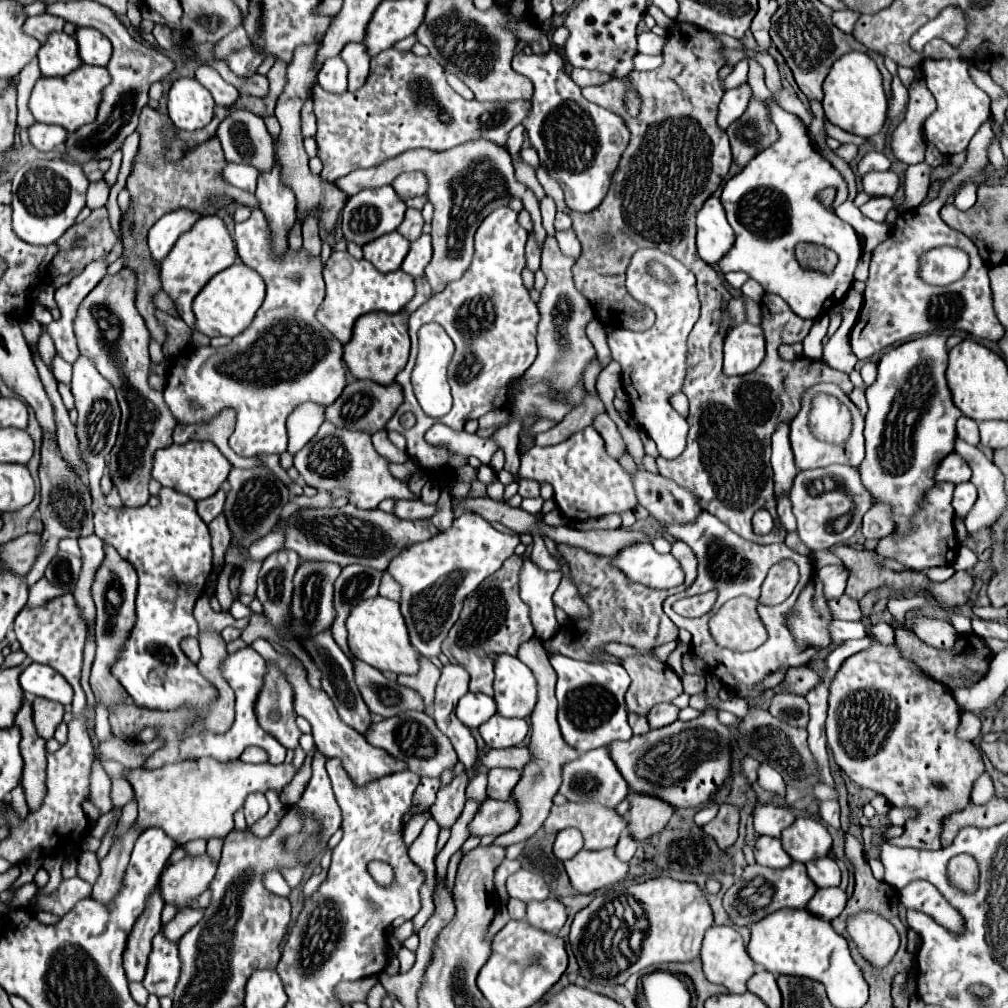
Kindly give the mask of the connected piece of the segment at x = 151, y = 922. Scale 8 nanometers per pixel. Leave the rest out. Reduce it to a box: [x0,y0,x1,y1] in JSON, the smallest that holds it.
[123,890,163,982]

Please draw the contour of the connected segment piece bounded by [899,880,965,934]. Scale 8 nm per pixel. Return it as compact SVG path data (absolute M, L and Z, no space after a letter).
M925 880L911 882L899 894L901 894L901 902L905 904L905 908L915 908L915 910L929 914L931 918L935 918L935 922L939 922L951 934L965 932L963 916L929 882Z

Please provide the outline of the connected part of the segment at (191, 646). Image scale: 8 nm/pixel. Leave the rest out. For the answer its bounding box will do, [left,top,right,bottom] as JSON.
[180,637,201,664]

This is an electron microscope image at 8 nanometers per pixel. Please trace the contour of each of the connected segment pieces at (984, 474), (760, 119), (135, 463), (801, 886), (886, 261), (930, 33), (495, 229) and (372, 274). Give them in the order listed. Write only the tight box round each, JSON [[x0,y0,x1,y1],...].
[[955,438,1007,532],[727,98,779,168],[75,268,177,508],[723,862,817,926],[851,198,1003,360],[911,8,969,50],[385,206,539,474],[317,252,415,346]]

